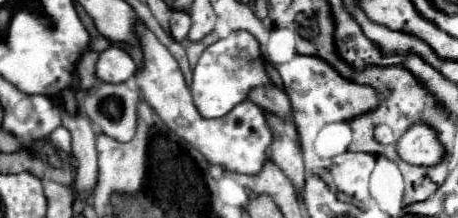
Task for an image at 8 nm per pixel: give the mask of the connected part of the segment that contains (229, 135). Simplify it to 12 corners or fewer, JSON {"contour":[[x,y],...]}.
{"contour":[[135,19],[135,83],[163,123],[209,163],[247,173],[269,159],[263,111],[195,109],[167,47]]}

